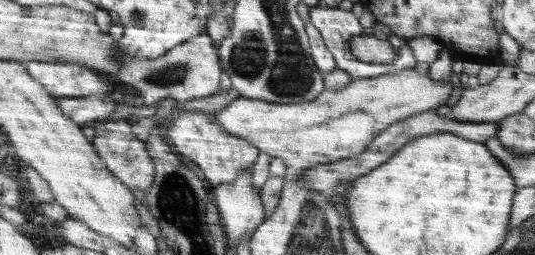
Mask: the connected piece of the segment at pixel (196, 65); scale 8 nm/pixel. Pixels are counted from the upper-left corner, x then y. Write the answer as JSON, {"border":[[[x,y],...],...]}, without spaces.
{"border":[[[205,32],[156,59],[142,59],[121,53],[116,61],[120,69],[114,75],[115,78],[139,90],[146,106],[159,103],[167,97],[184,102],[213,95],[219,90],[219,76],[223,72],[216,42]]]}

